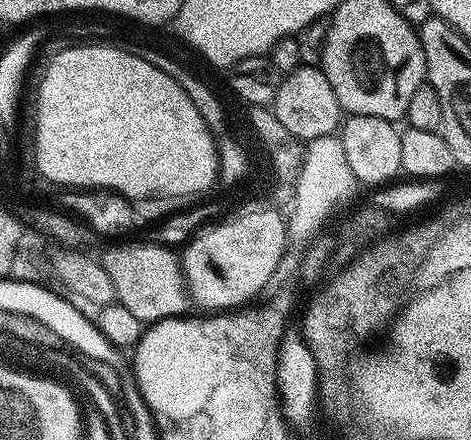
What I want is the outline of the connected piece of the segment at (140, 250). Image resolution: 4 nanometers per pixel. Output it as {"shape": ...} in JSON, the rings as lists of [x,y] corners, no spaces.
{"shape":[[[151,242],[151,244],[118,244],[100,256],[112,286],[116,286],[117,303],[128,306],[136,318],[144,322],[169,320],[171,316],[181,316],[191,307],[192,301],[186,285],[186,275],[182,261],[173,247]]]}

